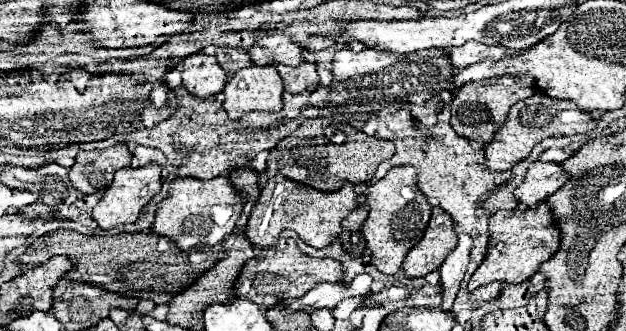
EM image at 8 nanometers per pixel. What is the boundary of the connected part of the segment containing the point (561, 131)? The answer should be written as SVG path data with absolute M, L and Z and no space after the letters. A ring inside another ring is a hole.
M536 93L530 99L522 99L520 103L514 103L508 111L508 119L504 121L504 127L492 137L490 143L484 145L484 163L492 171L504 171L510 169L516 161L528 157L532 147L540 143L544 137L560 137L560 135L576 135L576 133L590 133L594 129L594 117L590 113L580 111L572 101L552 99L544 93Z

